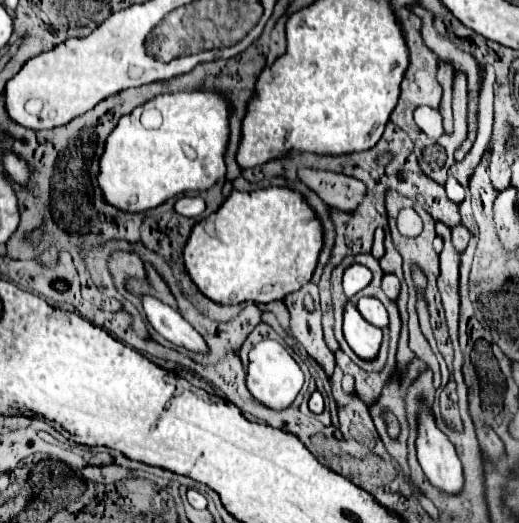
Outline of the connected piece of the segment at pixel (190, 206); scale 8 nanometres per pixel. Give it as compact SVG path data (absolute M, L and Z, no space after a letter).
M195 195L195 197L179 197L175 203L175 211L181 213L183 217L199 217L205 211L205 201L203 197Z

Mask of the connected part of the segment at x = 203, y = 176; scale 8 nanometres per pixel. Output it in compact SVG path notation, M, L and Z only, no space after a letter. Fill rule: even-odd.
M167 93L147 101L145 105L123 115L109 133L105 149L99 157L97 183L105 203L123 213L143 213L163 205L169 197L183 191L205 191L225 175L223 153L229 139L227 101L217 93Z

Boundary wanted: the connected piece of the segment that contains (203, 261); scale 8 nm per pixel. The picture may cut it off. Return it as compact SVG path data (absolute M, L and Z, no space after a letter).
M269 187L251 193L233 191L215 213L195 223L183 259L191 281L213 303L271 303L311 279L321 245L321 223L305 199L287 187Z

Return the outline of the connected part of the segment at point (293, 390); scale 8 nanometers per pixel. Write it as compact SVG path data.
M261 341L249 353L249 371L247 371L247 387L251 395L267 407L285 409L289 407L297 393L303 387L303 371L297 361L287 353L287 349L277 341Z

